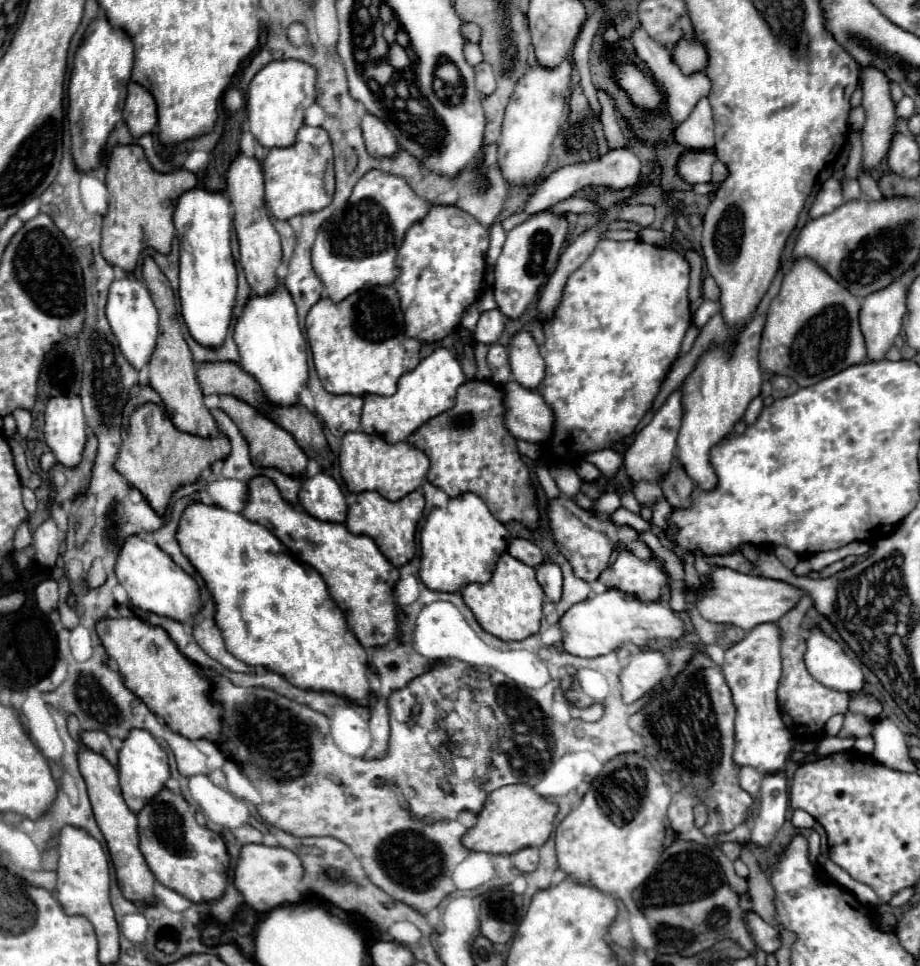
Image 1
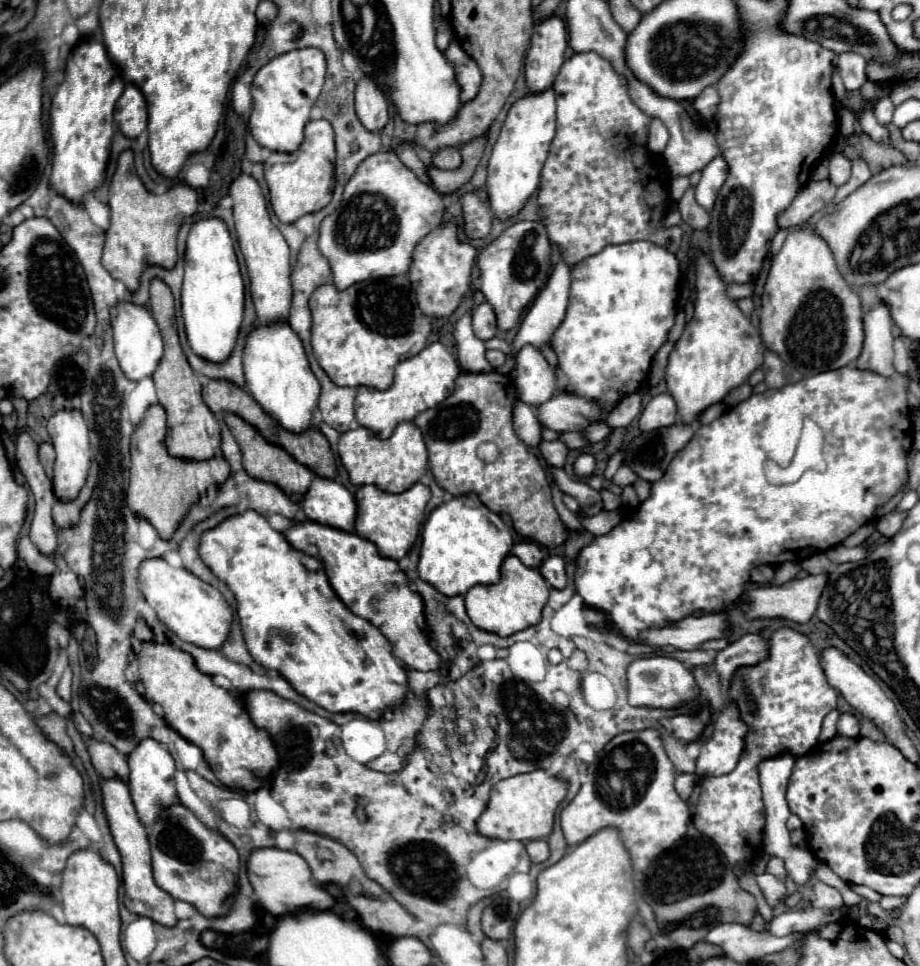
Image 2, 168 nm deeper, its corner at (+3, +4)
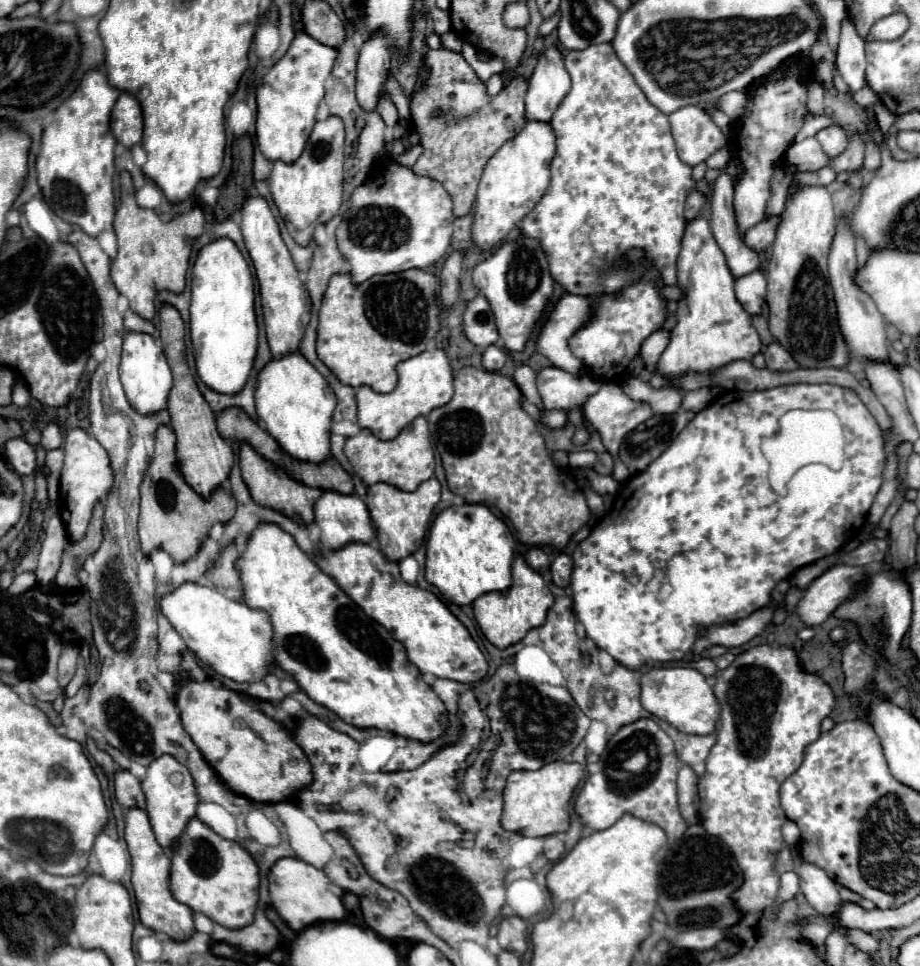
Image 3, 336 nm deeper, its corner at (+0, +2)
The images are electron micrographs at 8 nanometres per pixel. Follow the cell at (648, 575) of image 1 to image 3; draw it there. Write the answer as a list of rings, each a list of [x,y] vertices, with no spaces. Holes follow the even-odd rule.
[[[797,383],[797,385],[781,385],[781,387],[773,387],[773,389],[765,389],[765,391],[725,391],[719,397],[715,397],[703,411],[699,411],[689,421],[689,425],[685,425],[685,429],[671,441],[671,445],[665,449],[665,453],[661,453],[661,457],[651,461],[643,471],[639,471],[635,477],[631,477],[621,487],[613,509],[591,529],[589,537],[577,545],[577,549],[573,551],[573,573],[571,573],[573,613],[583,623],[587,637],[599,649],[605,649],[617,663],[621,663],[629,669],[639,669],[647,661],[663,661],[663,663],[681,661],[693,649],[693,645],[703,629],[709,629],[713,625],[739,621],[739,619],[751,615],[753,611],[765,607],[771,601],[771,591],[779,581],[787,579],[789,575],[795,575],[795,571],[799,571],[801,567],[839,551],[843,547],[843,543],[847,543],[863,527],[865,515],[867,515],[867,511],[881,487],[883,467],[885,467],[883,431],[879,429],[877,421],[873,419],[869,409],[863,405],[863,401],[849,389],[843,389],[837,385]],[[663,573],[671,577],[671,585],[673,585],[671,599],[665,603],[661,603],[657,599],[657,591],[663,583]]]

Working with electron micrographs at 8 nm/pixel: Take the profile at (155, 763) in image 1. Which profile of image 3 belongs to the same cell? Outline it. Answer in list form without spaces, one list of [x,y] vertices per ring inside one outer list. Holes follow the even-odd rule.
[[[163,755],[147,767],[147,777],[141,781],[145,799],[147,799],[147,815],[153,827],[153,833],[163,849],[171,849],[175,841],[185,831],[187,823],[195,817],[195,809],[199,803],[199,795],[195,789],[195,781],[187,767],[183,767],[177,759]]]

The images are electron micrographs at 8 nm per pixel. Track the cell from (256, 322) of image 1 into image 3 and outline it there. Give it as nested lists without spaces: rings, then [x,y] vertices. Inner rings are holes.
[[[289,353],[265,365],[259,373],[255,403],[261,425],[291,457],[307,463],[323,463],[331,457],[331,417],[337,399],[323,375],[301,353]]]

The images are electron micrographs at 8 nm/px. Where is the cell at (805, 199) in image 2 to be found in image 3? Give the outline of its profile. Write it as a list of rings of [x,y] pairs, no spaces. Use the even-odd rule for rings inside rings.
[[[777,217],[771,219],[771,221],[761,221],[757,223],[755,227],[751,227],[749,231],[745,231],[743,235],[743,241],[749,249],[753,251],[763,251],[765,247],[771,247],[773,239],[775,239],[775,229],[777,229]]]

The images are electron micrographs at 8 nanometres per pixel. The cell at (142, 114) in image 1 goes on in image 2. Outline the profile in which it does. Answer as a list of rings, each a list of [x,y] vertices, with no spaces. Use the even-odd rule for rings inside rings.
[[[132,83],[126,85],[126,91],[116,103],[114,121],[118,123],[120,131],[130,139],[136,139],[148,125],[148,109],[144,95]]]

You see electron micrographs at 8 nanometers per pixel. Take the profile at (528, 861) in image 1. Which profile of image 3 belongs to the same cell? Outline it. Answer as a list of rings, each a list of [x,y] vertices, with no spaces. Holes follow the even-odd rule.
[[[547,835],[543,851],[545,851],[547,859],[557,861],[563,855],[563,851],[565,851],[565,843],[563,843],[563,839],[559,835]]]

